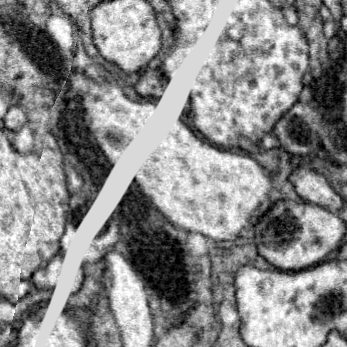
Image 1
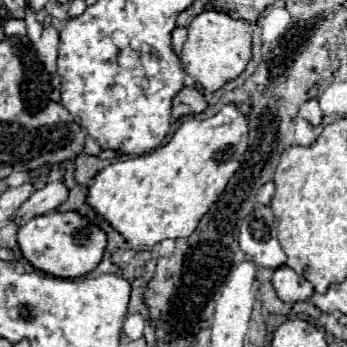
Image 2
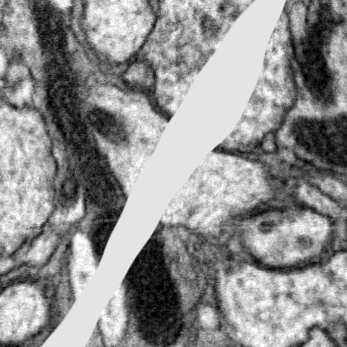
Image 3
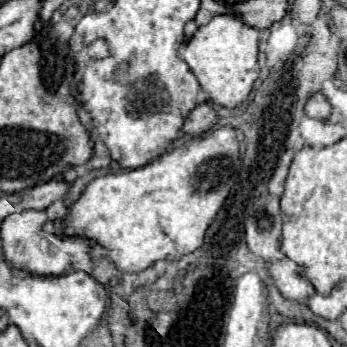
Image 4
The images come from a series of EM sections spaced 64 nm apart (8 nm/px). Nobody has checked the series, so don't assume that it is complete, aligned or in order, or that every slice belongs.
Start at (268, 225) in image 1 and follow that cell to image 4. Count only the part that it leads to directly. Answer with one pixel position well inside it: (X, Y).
(40, 248)

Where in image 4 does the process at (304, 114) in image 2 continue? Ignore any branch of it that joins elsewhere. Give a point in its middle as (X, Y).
(319, 107)

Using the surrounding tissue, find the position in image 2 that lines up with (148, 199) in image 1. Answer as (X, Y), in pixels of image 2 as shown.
(213, 206)

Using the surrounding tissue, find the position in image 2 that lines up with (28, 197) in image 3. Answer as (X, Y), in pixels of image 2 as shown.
(302, 227)

